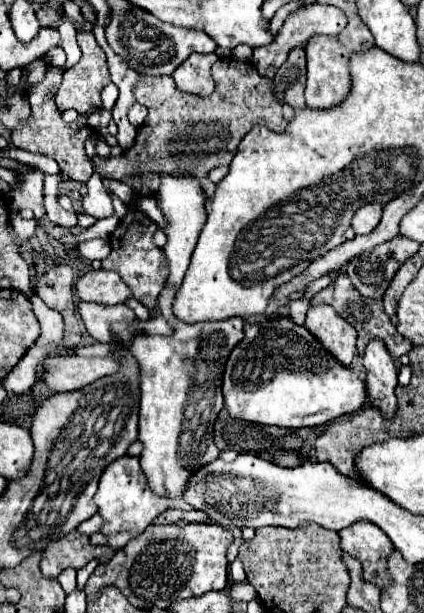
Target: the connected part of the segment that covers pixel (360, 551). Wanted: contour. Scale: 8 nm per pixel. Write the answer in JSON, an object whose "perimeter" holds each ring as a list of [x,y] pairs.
{"perimeter":[[[358,521],[342,529],[340,547],[362,563],[366,581],[378,585],[380,589],[392,583],[386,561],[388,555],[394,551],[394,545],[376,525],[368,521]]]}

